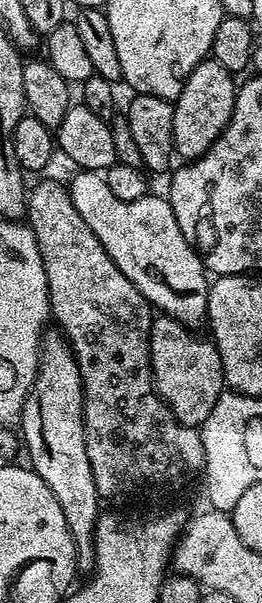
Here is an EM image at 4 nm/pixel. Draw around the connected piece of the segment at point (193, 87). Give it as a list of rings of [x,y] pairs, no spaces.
[[[213,58],[202,60],[189,74],[181,94],[173,102],[173,142],[175,152],[183,155],[184,161],[198,160],[205,155],[225,130],[233,114],[236,91],[236,77]]]

